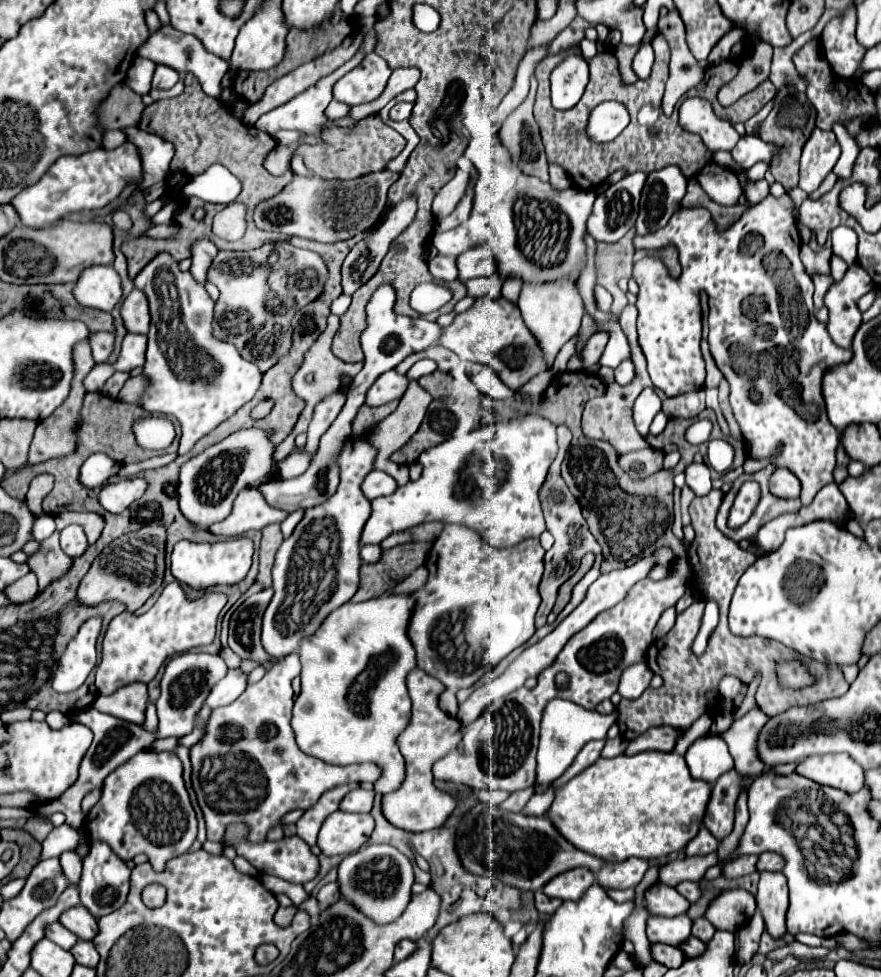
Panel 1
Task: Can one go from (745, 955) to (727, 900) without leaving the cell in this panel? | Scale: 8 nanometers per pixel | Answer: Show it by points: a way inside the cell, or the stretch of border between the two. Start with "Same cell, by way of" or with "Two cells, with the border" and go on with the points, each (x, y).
Two cells, with the border (735, 934), (739, 931), (739, 928), (741, 928), (741, 926), (747, 924), (747, 922), (755, 915), (755, 912), (757, 910)

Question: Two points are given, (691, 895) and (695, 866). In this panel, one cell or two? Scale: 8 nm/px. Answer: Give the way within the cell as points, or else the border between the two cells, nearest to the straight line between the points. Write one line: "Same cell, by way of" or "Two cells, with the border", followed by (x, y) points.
Two cells, with the border (675, 887), (676, 885), (678, 885), (678, 883), (687, 880), (699, 882)

